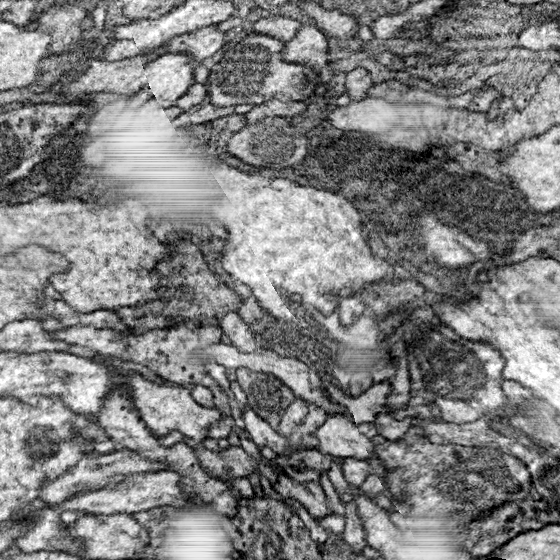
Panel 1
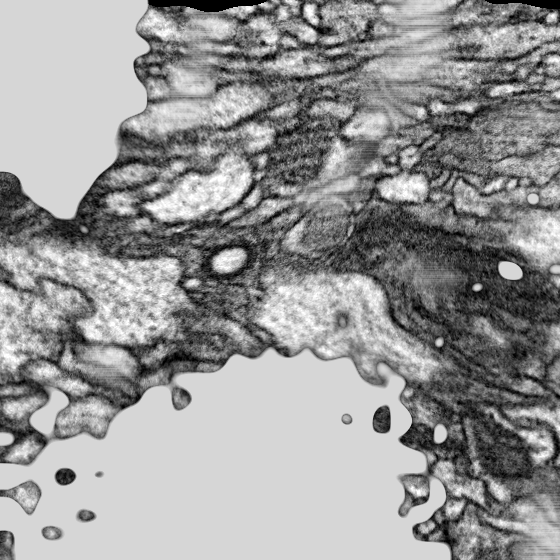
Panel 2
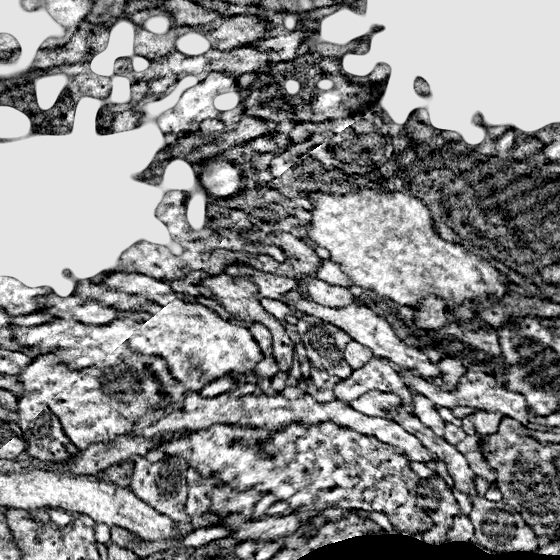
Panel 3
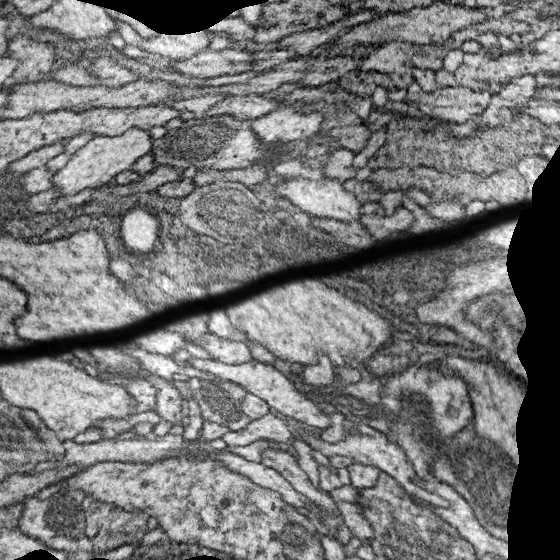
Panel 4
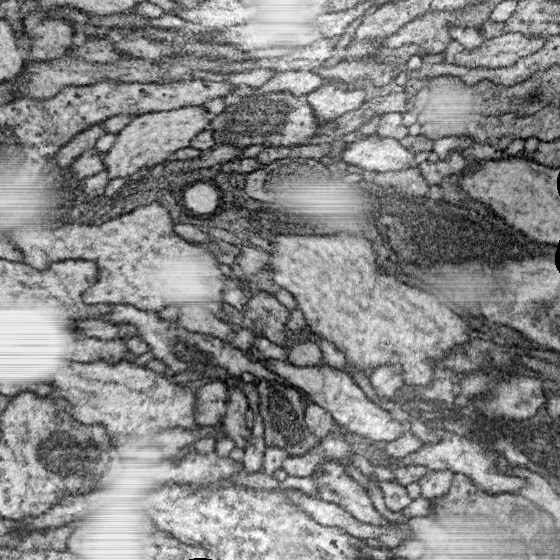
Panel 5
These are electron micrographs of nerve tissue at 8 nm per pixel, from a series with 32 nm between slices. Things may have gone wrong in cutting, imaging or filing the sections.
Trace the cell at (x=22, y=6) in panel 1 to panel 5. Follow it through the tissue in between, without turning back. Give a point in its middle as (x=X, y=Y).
(x=10, y=9)

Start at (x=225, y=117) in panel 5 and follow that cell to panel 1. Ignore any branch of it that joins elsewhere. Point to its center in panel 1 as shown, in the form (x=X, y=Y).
(x=251, y=73)

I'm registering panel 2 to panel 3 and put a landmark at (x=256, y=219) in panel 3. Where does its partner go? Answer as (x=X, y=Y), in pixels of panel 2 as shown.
(x=210, y=311)

